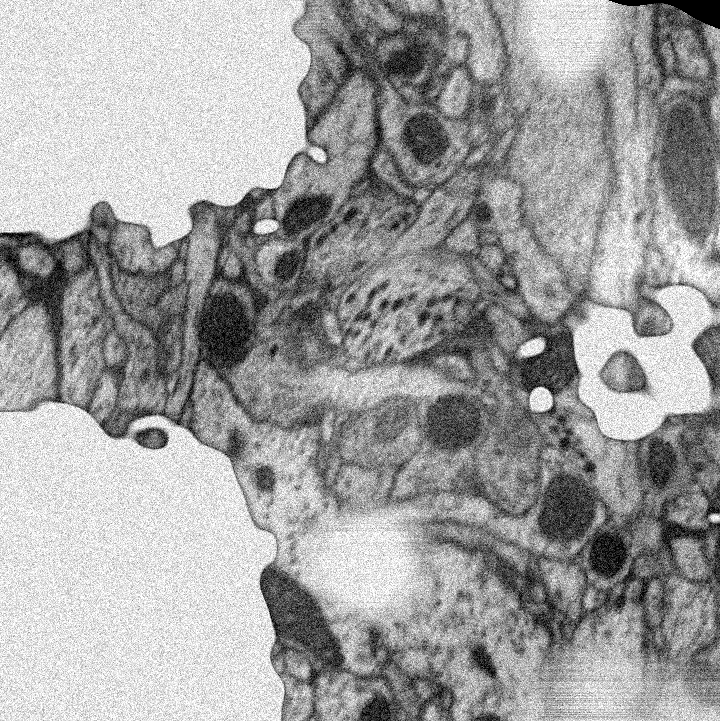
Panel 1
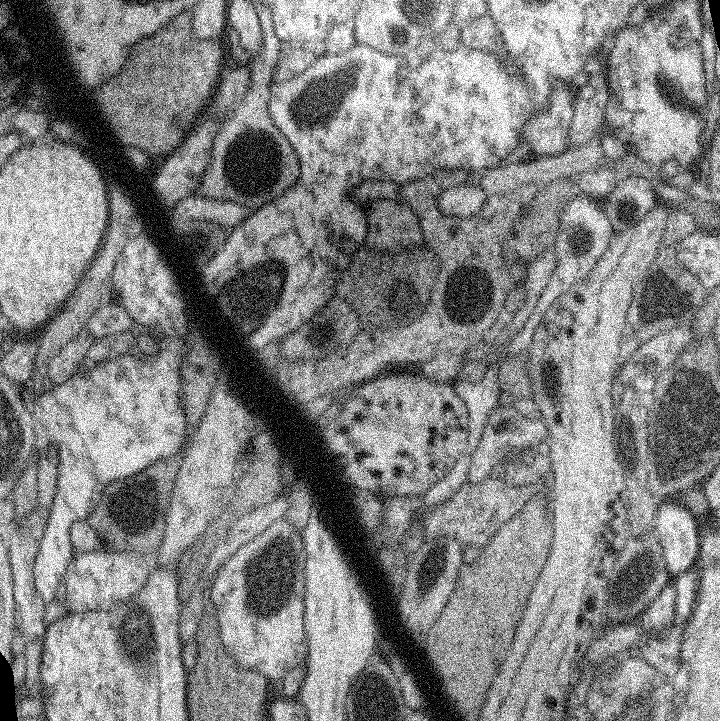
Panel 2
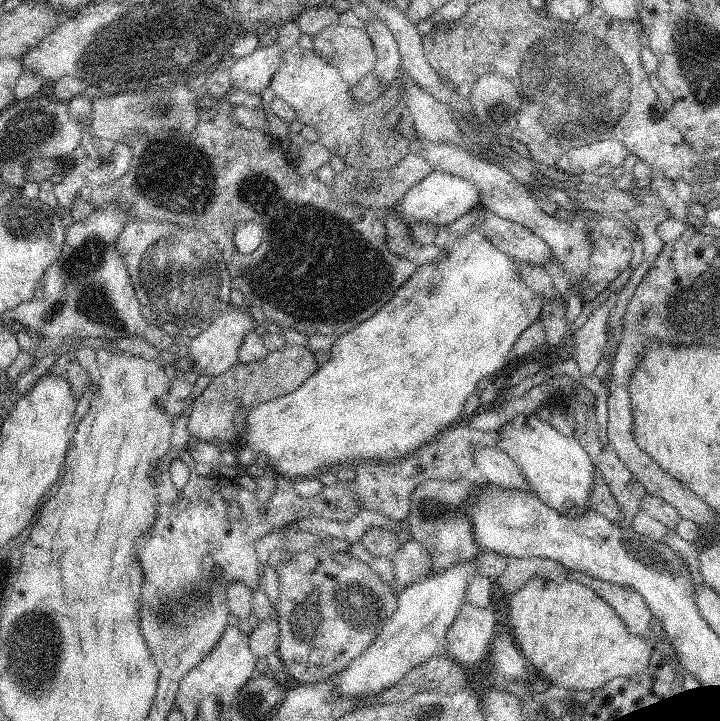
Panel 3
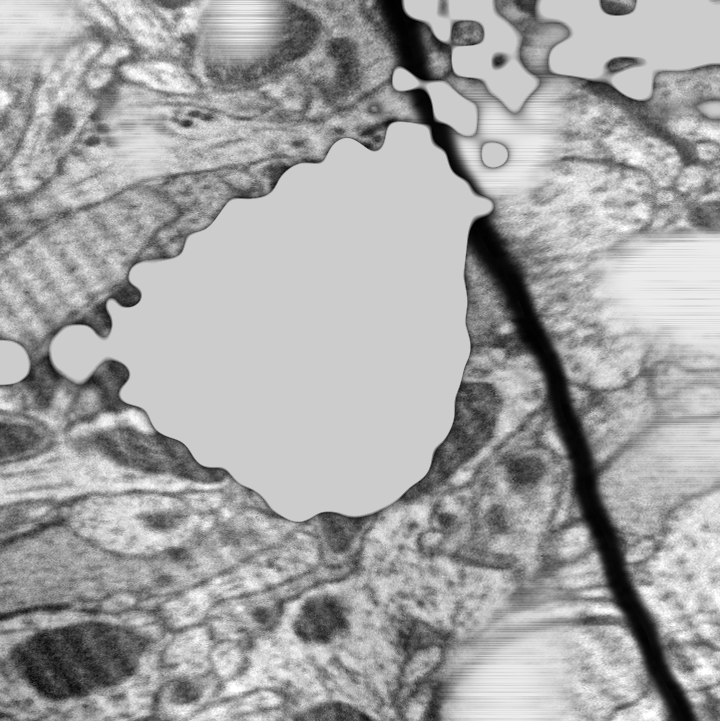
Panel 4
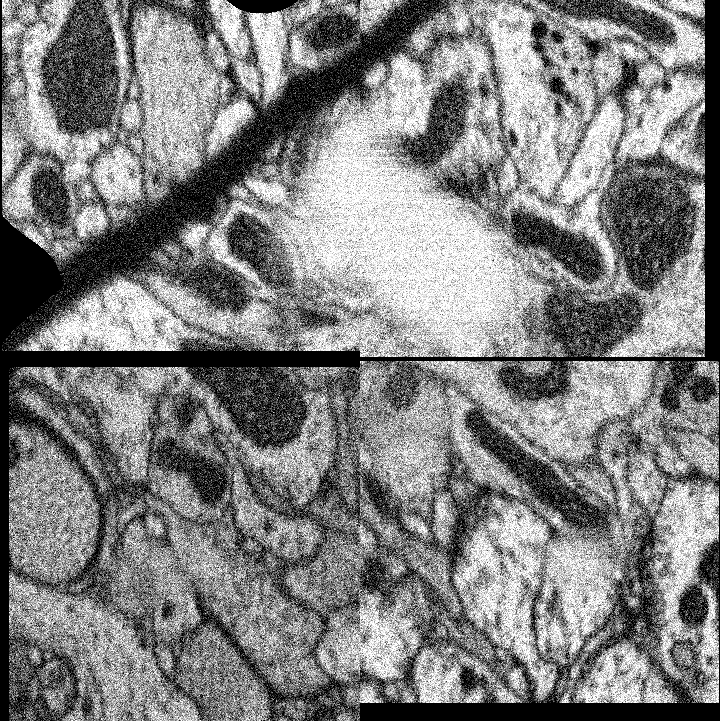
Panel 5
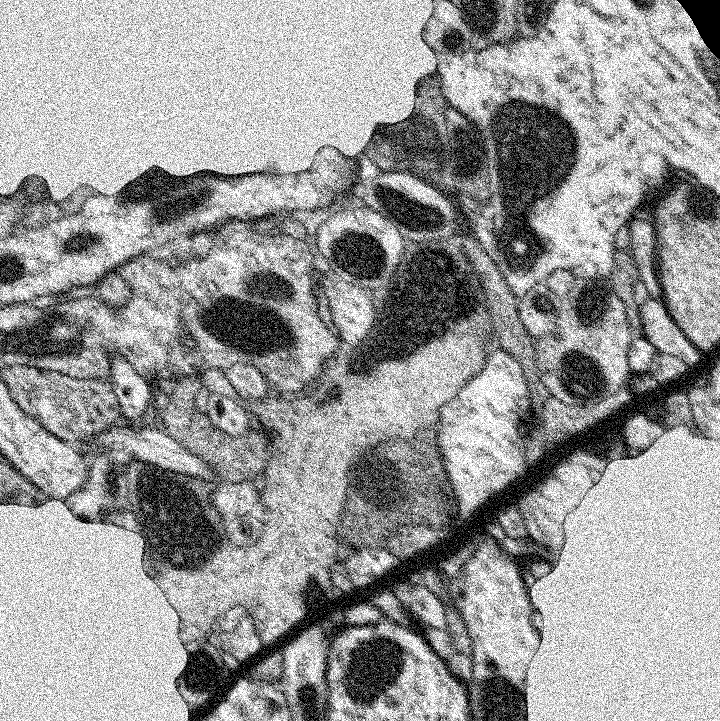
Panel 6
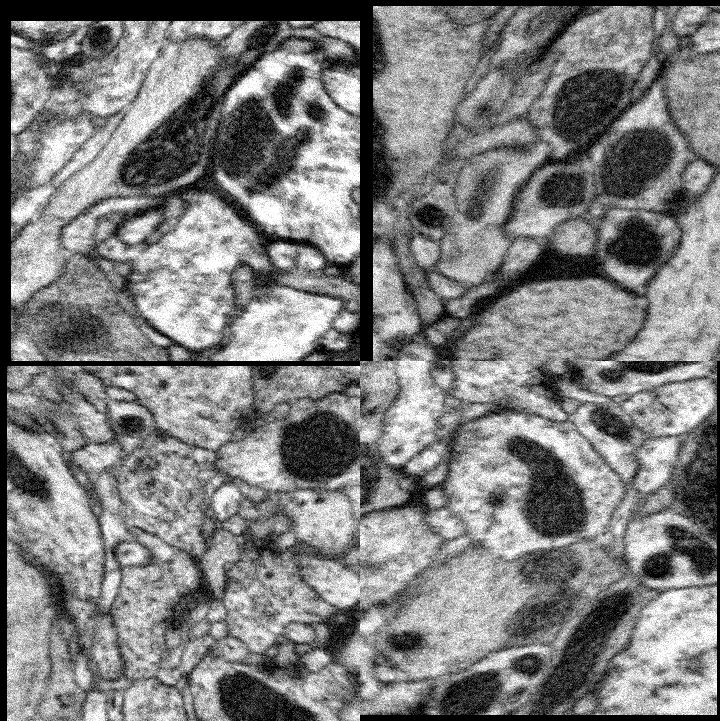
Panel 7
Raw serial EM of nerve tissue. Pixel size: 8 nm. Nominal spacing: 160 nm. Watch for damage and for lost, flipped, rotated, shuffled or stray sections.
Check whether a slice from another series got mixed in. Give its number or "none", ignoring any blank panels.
3

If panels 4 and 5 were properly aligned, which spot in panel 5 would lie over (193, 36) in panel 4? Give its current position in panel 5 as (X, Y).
(656, 159)

